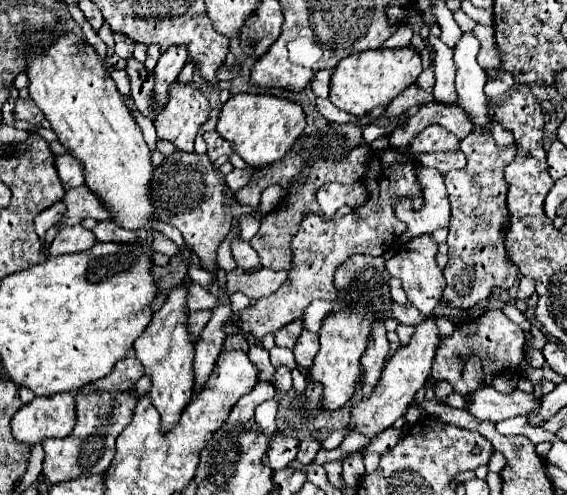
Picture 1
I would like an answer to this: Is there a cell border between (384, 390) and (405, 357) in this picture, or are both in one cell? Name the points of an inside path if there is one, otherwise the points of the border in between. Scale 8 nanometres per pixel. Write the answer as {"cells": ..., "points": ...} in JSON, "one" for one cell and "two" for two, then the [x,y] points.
{"cells":"one","points":[[394,373]]}

